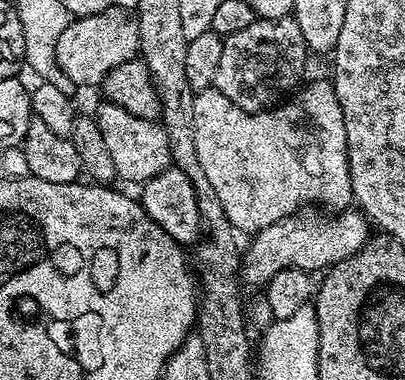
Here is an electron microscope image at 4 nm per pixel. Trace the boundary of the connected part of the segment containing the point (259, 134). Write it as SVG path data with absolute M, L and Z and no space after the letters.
M330 79L309 80L296 88L286 99L276 104L274 108L265 112L246 112L241 110L233 102L229 102L229 98L225 98L225 94L221 94L213 86L205 89L204 92L195 93L193 126L195 127L197 158L201 162L201 170L205 170L205 178L209 178L211 189L215 192L215 198L219 202L221 211L227 215L227 220L231 227L240 233L247 231L250 233L252 231L251 224L262 226L273 222L281 222L281 218L296 215L296 213L306 209L308 206L315 206L311 204L324 204L327 207L324 209L327 210L343 210L352 203L351 175L349 174L349 162L347 161L347 139L345 138L345 118L341 114L341 106L337 102L334 83Z

